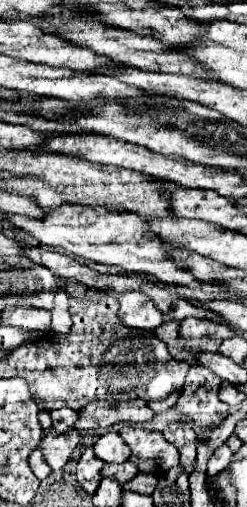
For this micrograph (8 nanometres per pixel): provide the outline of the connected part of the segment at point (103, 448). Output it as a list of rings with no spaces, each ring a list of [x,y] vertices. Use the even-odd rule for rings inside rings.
[[[107,432],[95,442],[95,456],[103,462],[125,462],[129,458],[129,446],[117,432]]]

